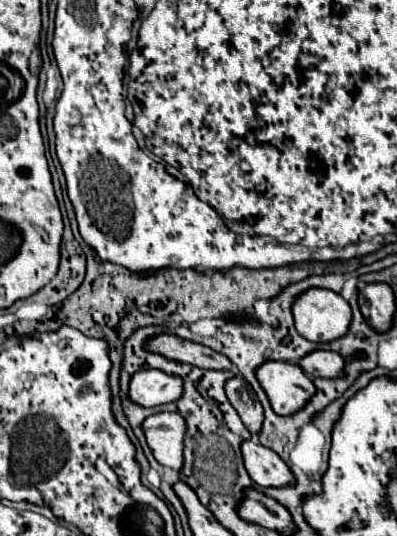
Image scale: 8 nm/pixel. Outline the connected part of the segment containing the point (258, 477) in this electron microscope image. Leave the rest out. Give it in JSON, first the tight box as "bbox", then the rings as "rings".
{"bbox":[241,440,295,488],"rings":[[[247,440],[241,444],[241,452],[251,480],[257,482],[259,486],[283,488],[283,486],[295,484],[295,476],[291,468],[271,448],[265,448],[261,444],[255,444],[253,440]]]}

